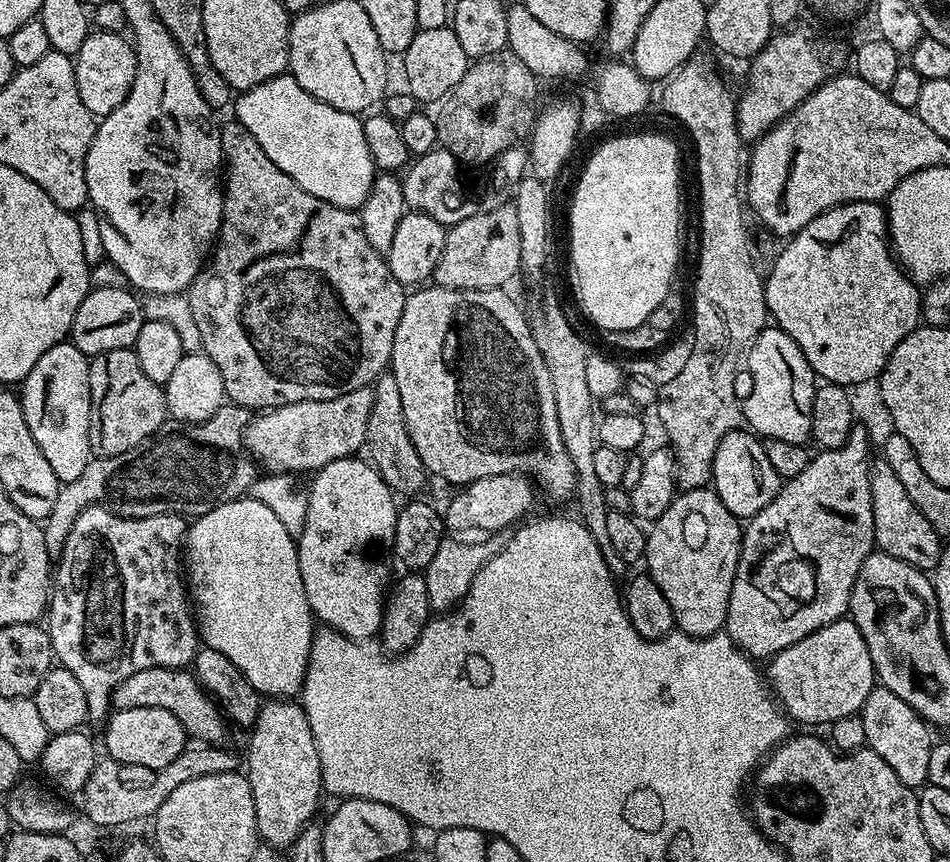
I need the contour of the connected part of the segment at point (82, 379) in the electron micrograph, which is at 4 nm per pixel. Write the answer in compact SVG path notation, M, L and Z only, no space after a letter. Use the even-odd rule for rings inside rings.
M70 342L55 344L34 362L34 370L22 381L20 404L26 414L26 426L34 434L34 442L46 454L46 462L54 466L61 485L74 482L93 459L90 446L90 360L78 346Z

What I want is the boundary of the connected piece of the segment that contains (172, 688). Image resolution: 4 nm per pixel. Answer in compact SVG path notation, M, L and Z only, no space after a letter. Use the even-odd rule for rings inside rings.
M147 668L130 674L112 690L111 707L116 710L138 710L139 708L157 708L170 710L178 722L182 722L185 733L193 741L201 744L223 745L226 717L220 705L205 692L199 680L191 671L178 668Z

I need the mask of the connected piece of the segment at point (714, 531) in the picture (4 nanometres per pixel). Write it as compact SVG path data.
M711 487L690 488L681 491L657 520L647 529L645 552L642 559L646 574L658 582L658 590L666 594L670 610L674 610L674 622L679 631L688 636L714 636L727 625L730 590L734 586L734 574L738 570L742 524L737 516L722 506L722 498Z

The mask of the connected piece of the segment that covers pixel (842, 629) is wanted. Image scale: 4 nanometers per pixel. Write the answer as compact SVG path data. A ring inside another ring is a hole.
M850 618L835 620L814 634L806 634L794 646L786 646L767 661L766 683L789 721L800 724L825 724L855 716L878 681L870 650Z

